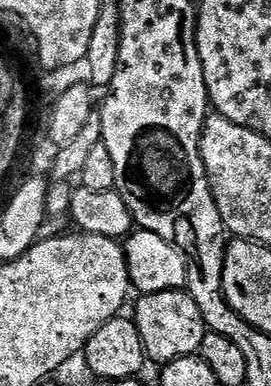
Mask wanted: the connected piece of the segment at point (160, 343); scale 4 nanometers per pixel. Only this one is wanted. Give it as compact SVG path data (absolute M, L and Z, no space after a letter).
M175 289L161 293L146 293L139 300L134 320L149 362L167 363L179 357L199 354L206 326L202 311L198 303L194 303L191 293Z

